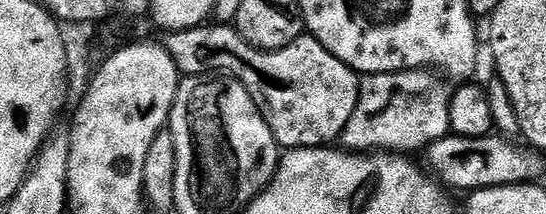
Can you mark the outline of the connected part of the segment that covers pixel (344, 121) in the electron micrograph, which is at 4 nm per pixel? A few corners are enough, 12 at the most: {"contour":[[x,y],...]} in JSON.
{"contour":[[230,24],[169,35],[186,76],[248,88],[279,147],[342,137],[360,78],[313,36],[257,50]]}

